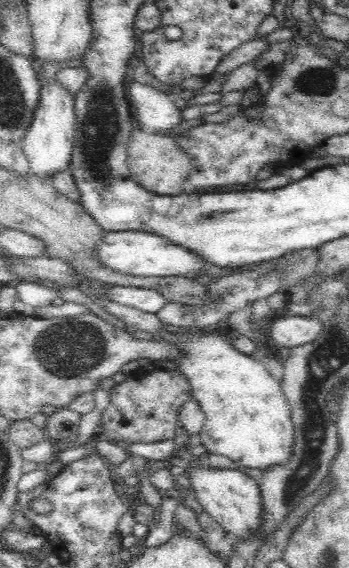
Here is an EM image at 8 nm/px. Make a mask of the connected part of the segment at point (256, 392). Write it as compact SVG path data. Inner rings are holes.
M135 330L133 336L172 343L180 354L175 361L178 370L187 378L192 397L205 414L200 436L208 454L228 457L246 468L269 471L271 467L289 463L295 443L295 428L291 420L291 407L283 395L281 384L275 380L263 363L254 355L237 351L227 335L203 333L197 338L171 340L159 338L146 331Z

